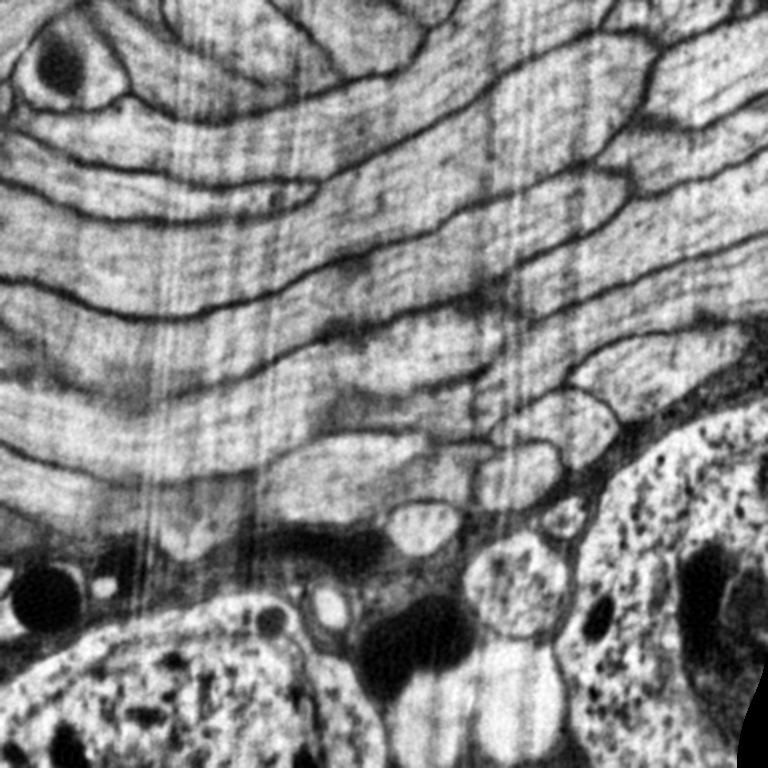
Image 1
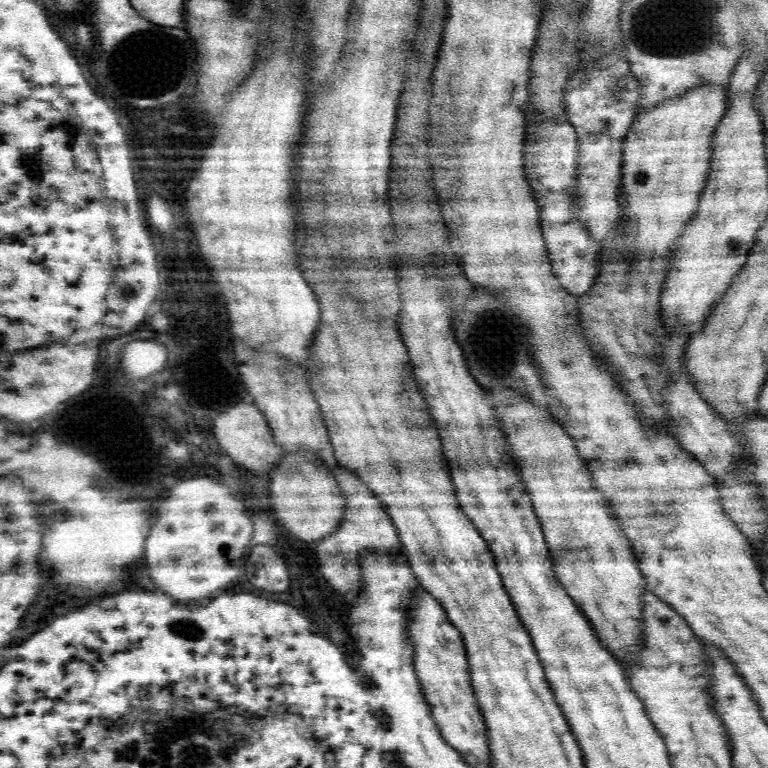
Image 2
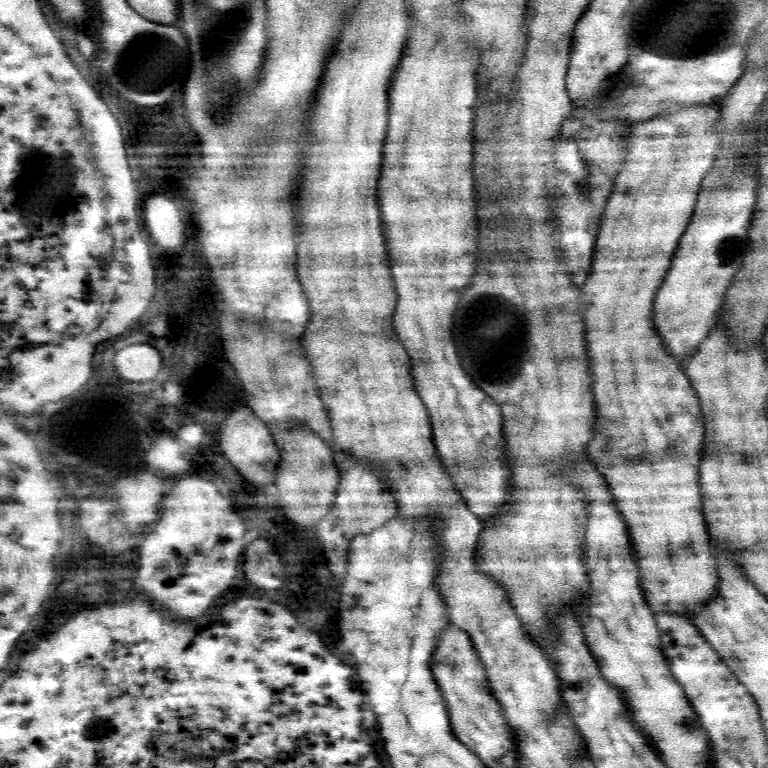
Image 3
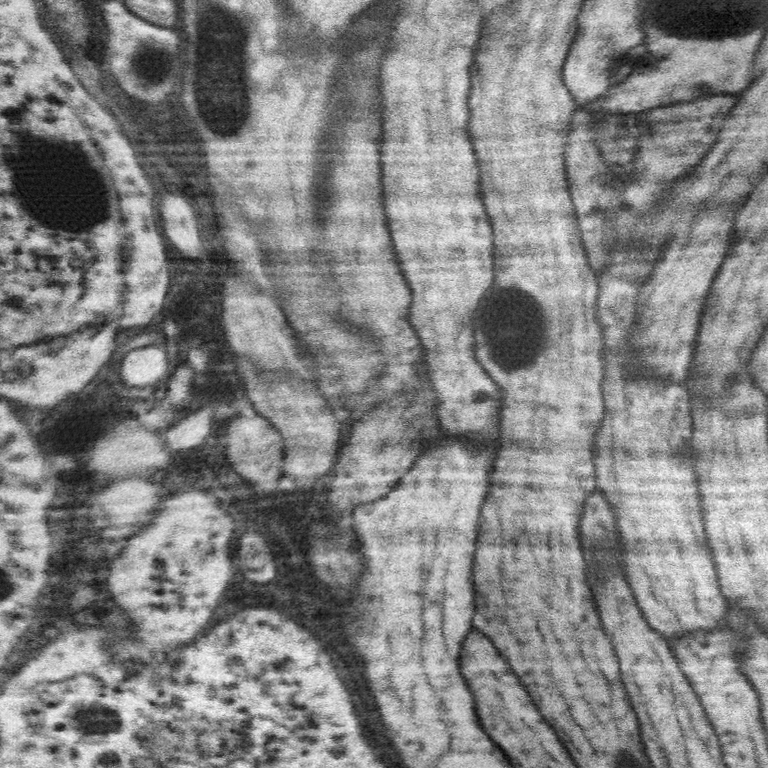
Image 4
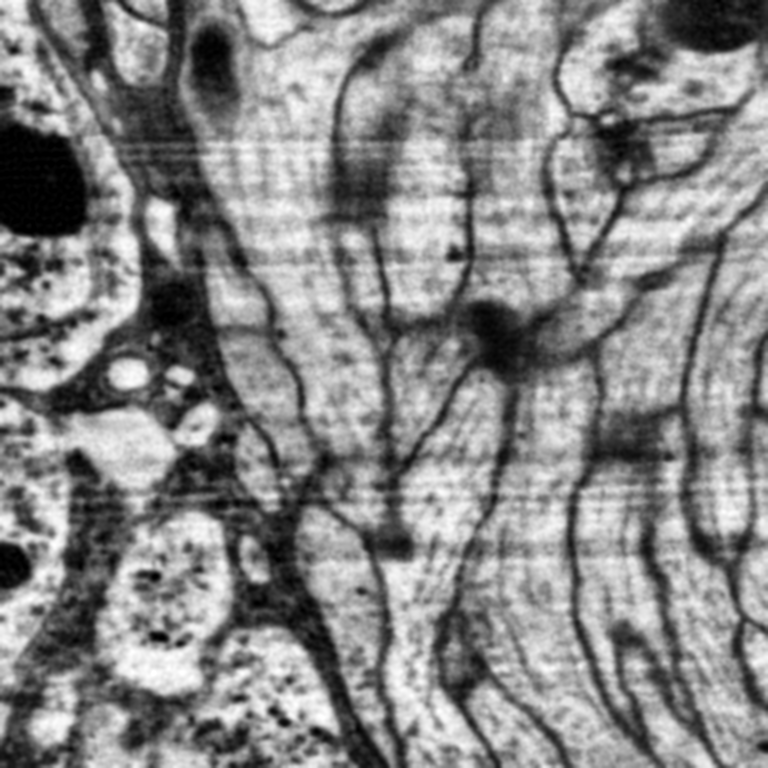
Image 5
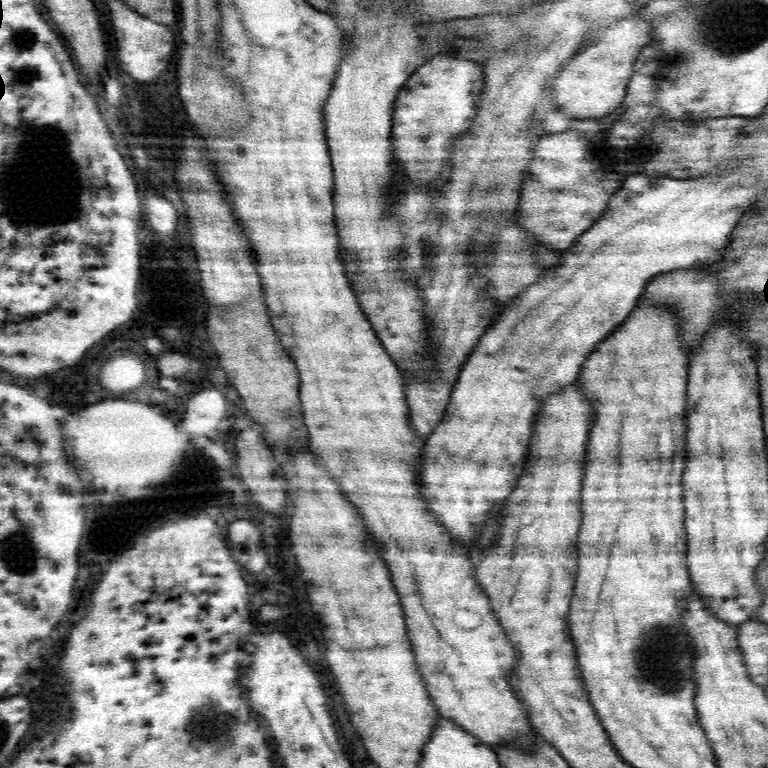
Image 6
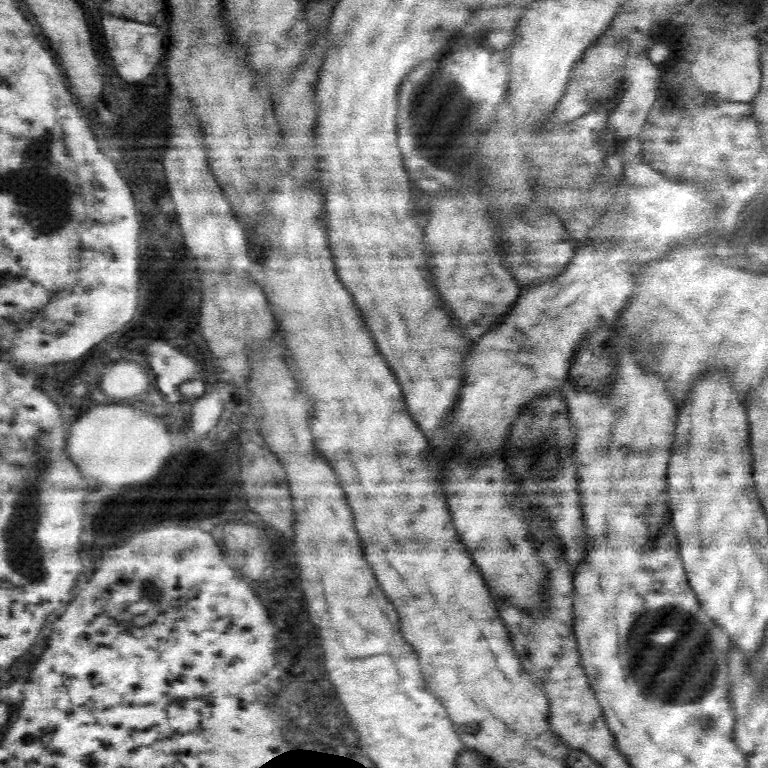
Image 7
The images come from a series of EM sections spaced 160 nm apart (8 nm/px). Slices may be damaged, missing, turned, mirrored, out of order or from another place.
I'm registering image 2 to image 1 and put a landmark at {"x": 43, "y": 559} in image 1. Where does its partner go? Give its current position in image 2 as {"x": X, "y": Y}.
{"x": 193, "y": 56}

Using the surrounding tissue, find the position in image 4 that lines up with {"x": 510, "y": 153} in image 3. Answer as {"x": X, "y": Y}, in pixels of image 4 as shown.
{"x": 516, "y": 151}

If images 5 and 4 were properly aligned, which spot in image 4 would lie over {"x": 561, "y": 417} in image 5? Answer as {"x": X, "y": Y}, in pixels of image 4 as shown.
{"x": 565, "y": 407}

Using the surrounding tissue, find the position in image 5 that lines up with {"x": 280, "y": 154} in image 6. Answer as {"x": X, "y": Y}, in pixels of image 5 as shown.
{"x": 278, "y": 151}

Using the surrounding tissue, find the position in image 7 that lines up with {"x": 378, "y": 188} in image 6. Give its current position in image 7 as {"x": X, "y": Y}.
{"x": 385, "y": 186}

